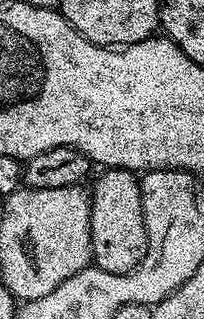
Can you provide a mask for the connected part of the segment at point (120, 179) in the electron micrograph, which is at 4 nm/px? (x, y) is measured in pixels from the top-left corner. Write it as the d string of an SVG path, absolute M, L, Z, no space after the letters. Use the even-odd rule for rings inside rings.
M107 168L102 171L103 174L95 182L95 187L90 187L91 195L91 256L94 265L100 266L105 272L113 272L114 274L127 274L132 270L139 261L145 256L147 251L147 229L145 228L145 220L141 212L141 192L139 191L139 178L130 170L120 170L118 168Z

